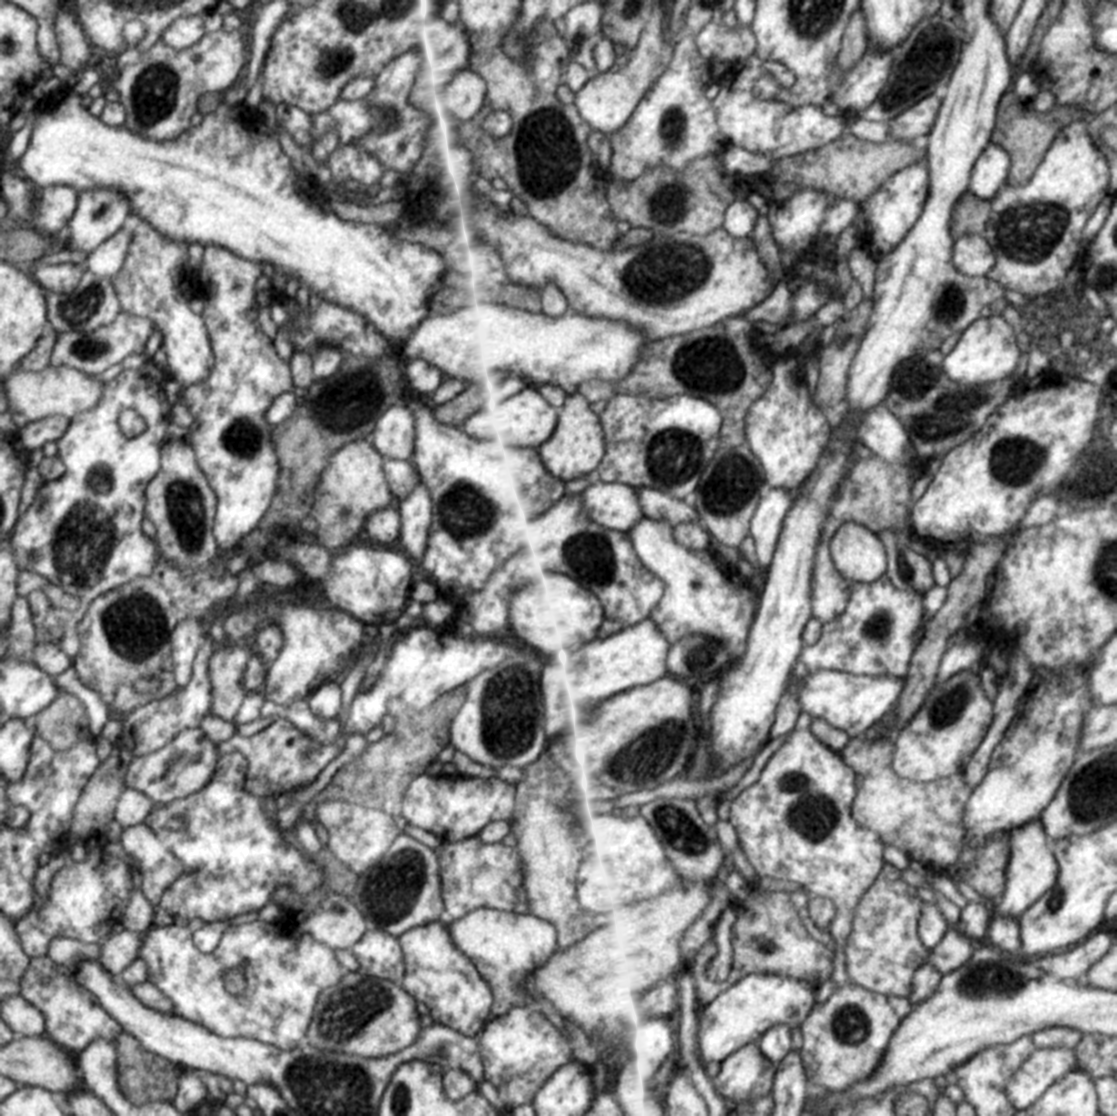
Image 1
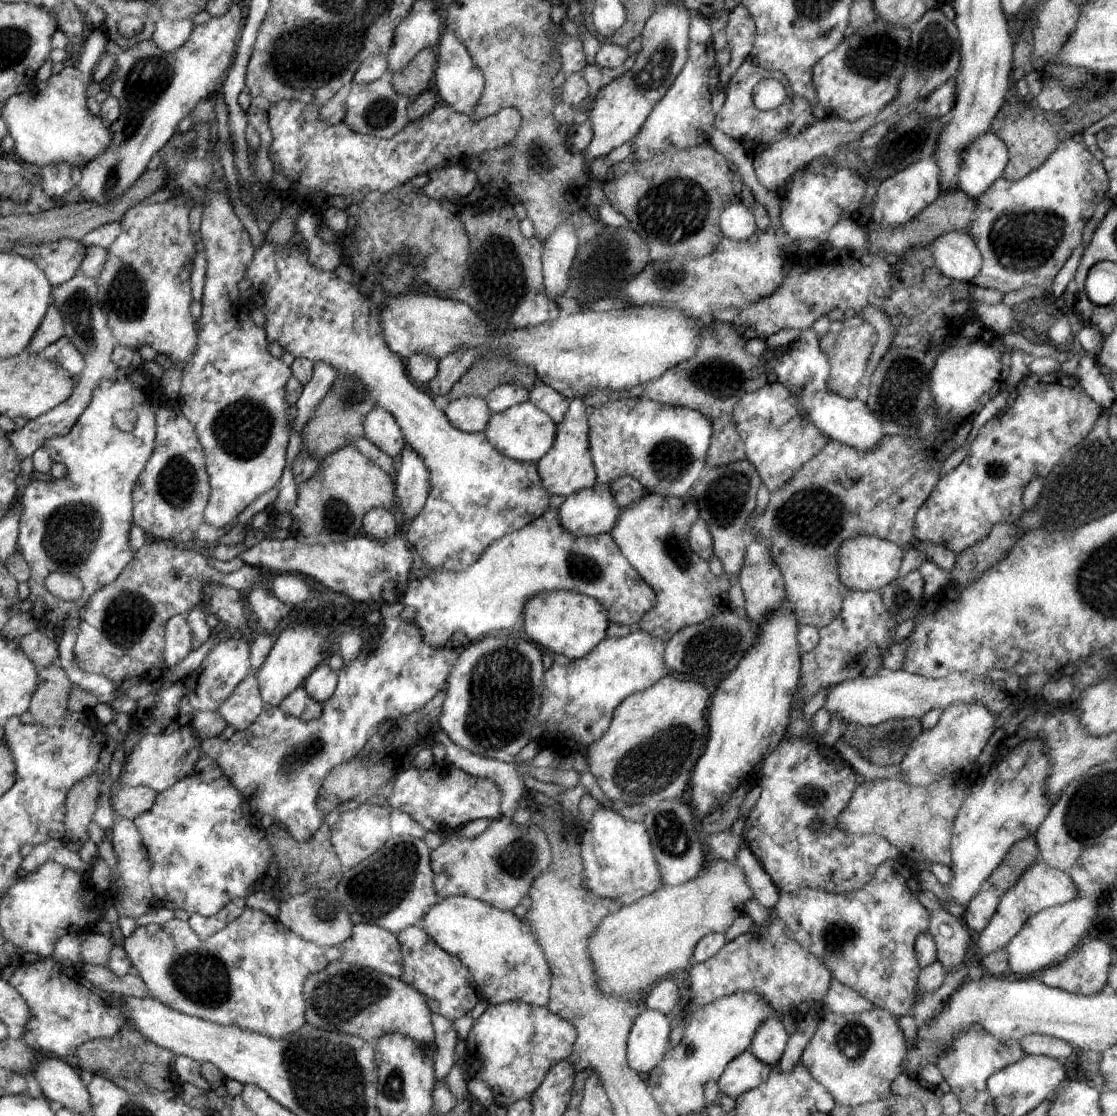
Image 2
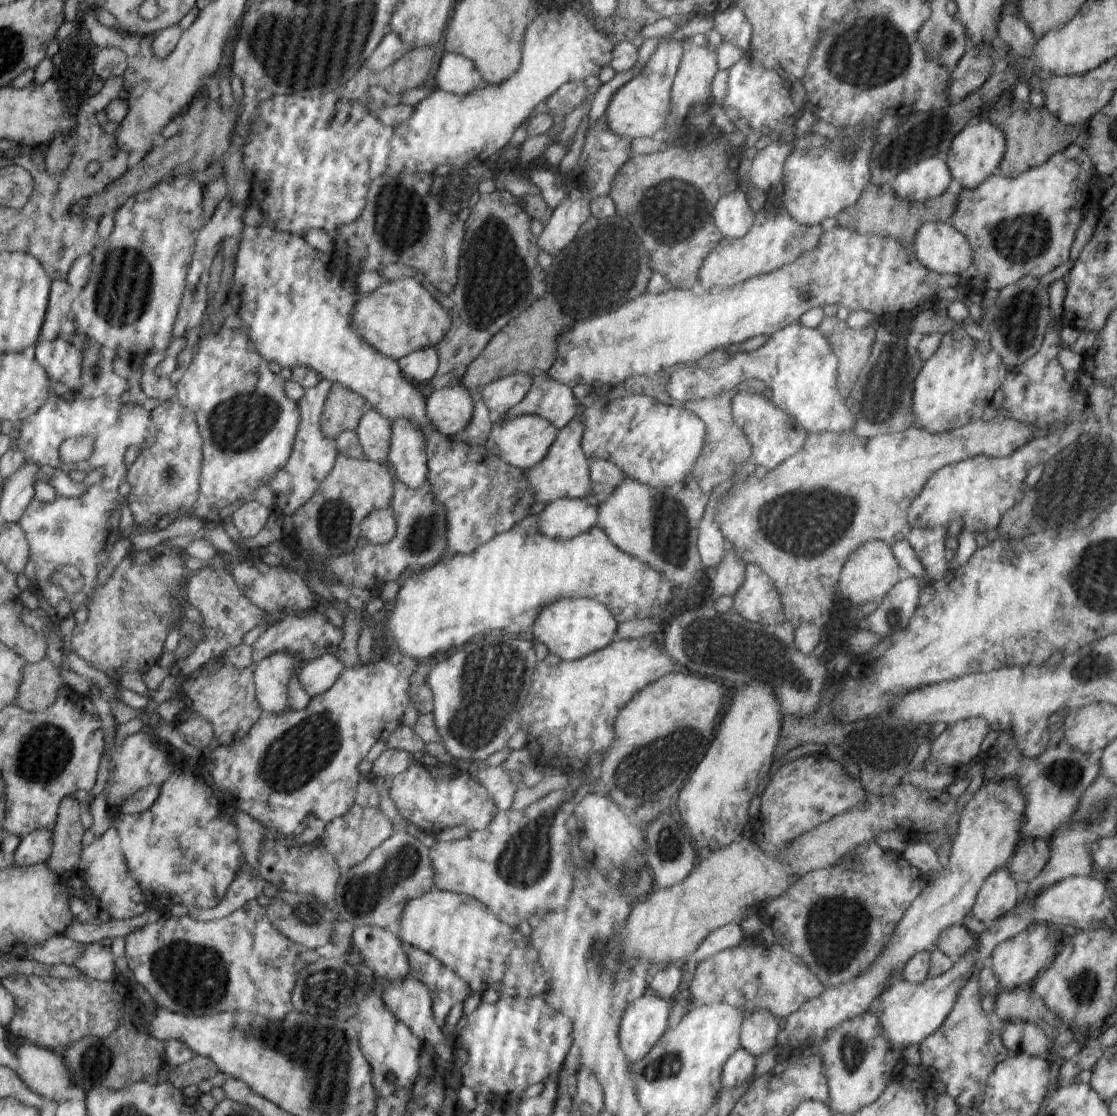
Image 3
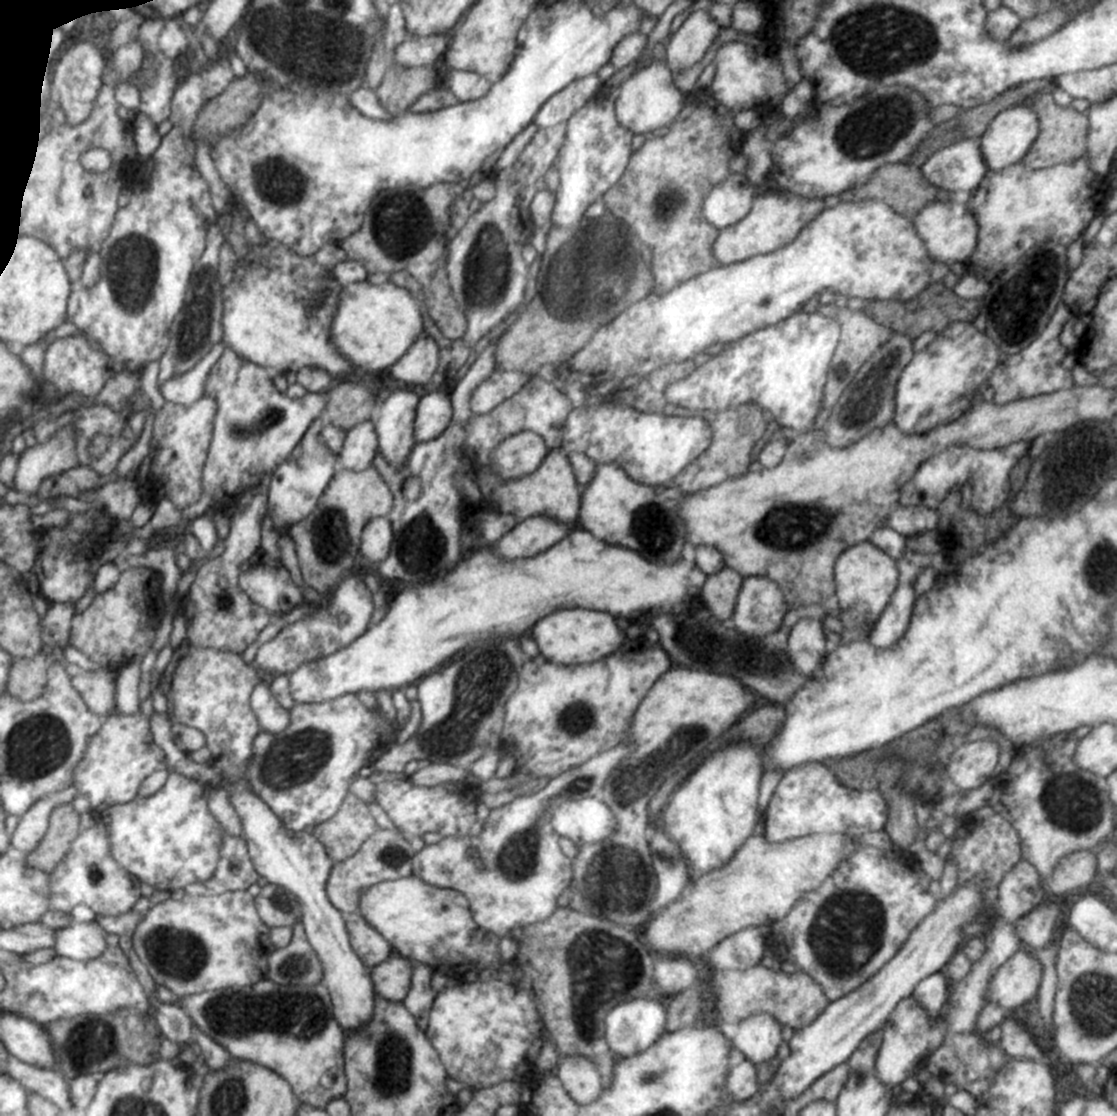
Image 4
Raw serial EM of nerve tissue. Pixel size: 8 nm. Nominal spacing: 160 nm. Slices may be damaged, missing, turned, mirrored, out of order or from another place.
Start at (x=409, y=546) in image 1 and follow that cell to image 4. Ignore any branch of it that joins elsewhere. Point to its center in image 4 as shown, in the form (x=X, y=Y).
(x=396, y=433)

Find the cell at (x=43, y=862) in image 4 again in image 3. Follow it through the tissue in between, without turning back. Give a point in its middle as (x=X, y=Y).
(x=67, y=837)

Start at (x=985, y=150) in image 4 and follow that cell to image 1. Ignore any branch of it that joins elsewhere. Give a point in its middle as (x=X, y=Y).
(x=991, y=172)

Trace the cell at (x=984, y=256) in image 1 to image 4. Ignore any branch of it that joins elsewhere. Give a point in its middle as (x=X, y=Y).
(x=952, y=236)

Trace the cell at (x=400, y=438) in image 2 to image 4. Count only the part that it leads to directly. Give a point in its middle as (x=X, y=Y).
(x=361, y=446)

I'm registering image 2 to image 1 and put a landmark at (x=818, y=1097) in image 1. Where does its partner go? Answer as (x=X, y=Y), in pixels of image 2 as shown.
(x=819, y=1104)

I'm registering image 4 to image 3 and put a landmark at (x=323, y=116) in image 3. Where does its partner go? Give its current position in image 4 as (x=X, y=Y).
(x=331, y=126)

